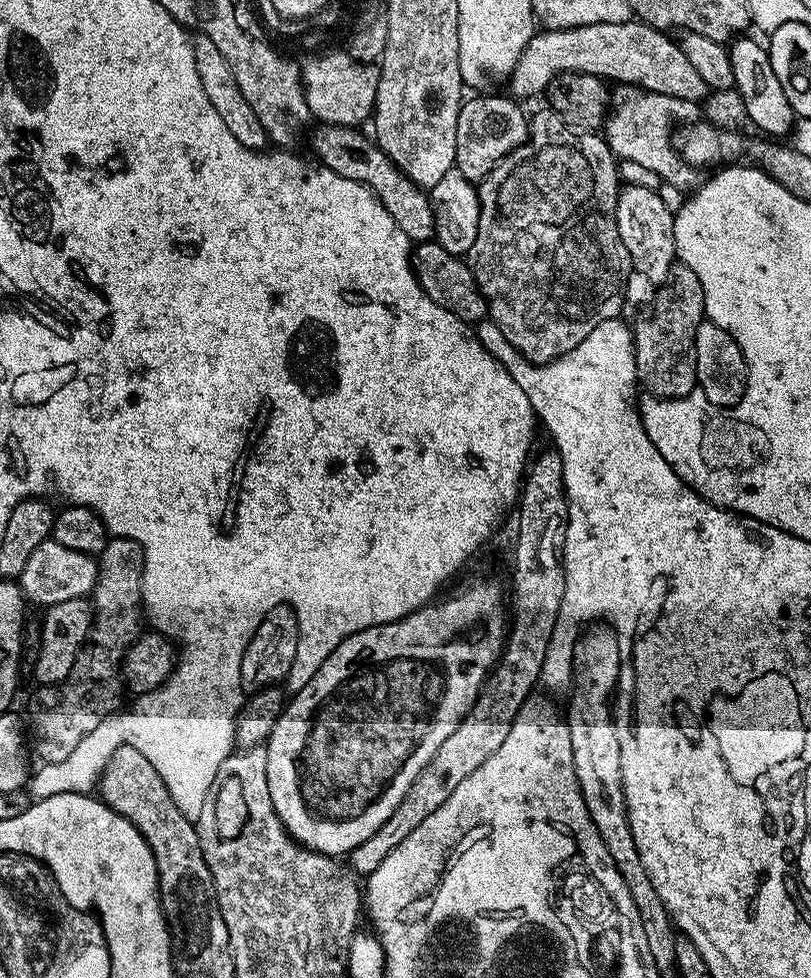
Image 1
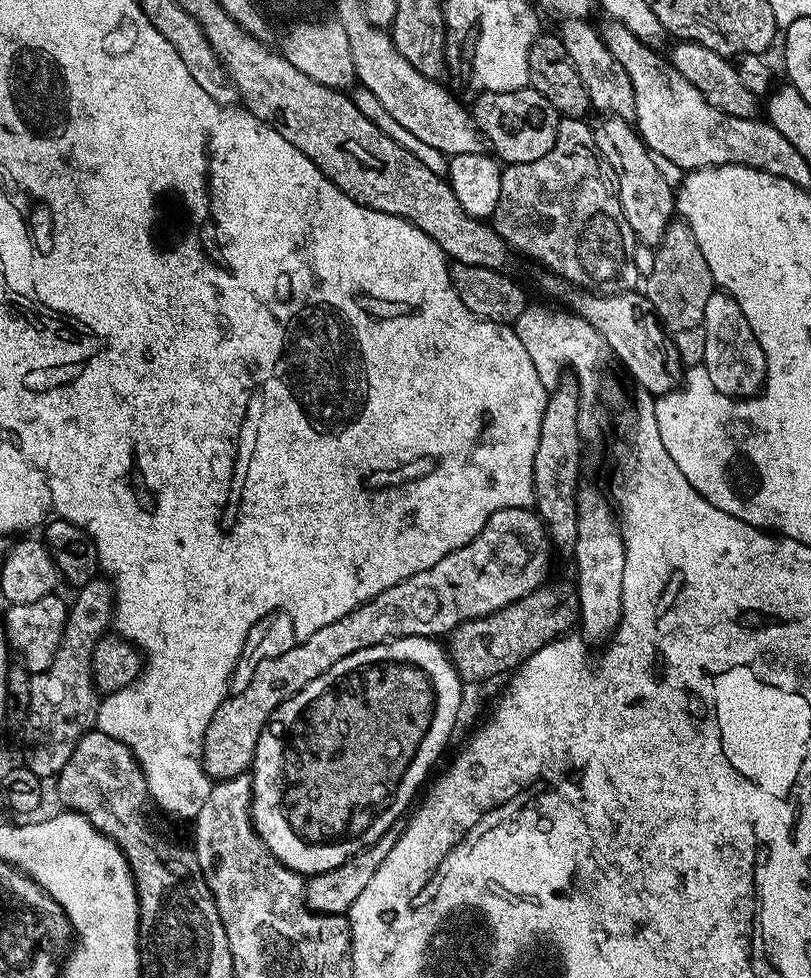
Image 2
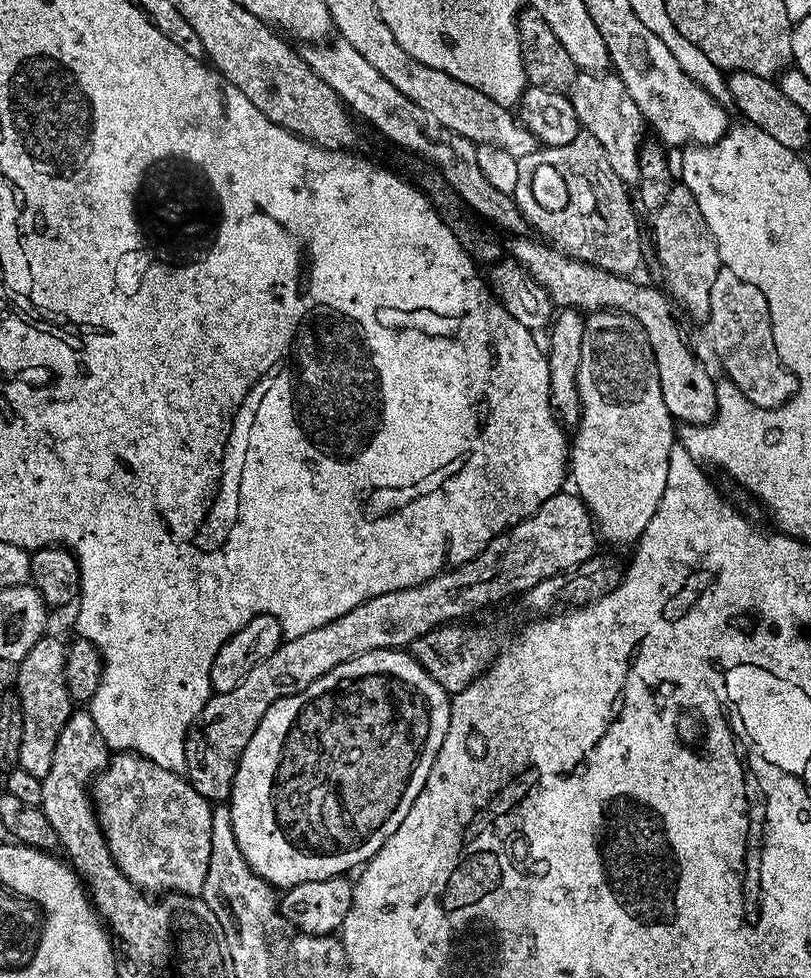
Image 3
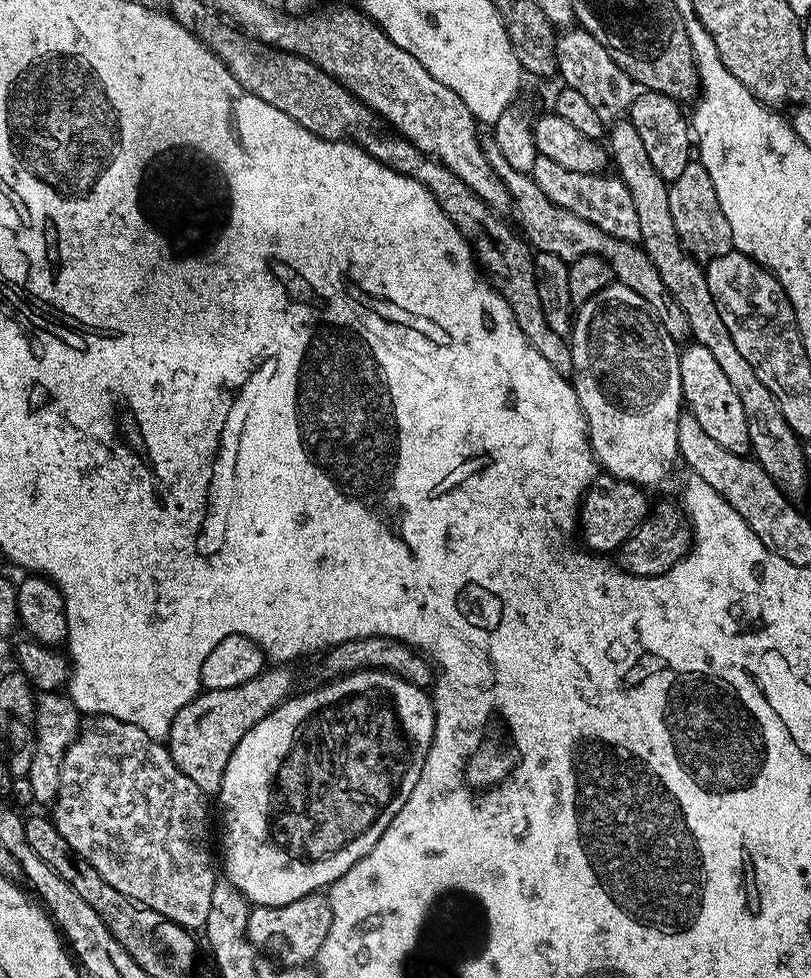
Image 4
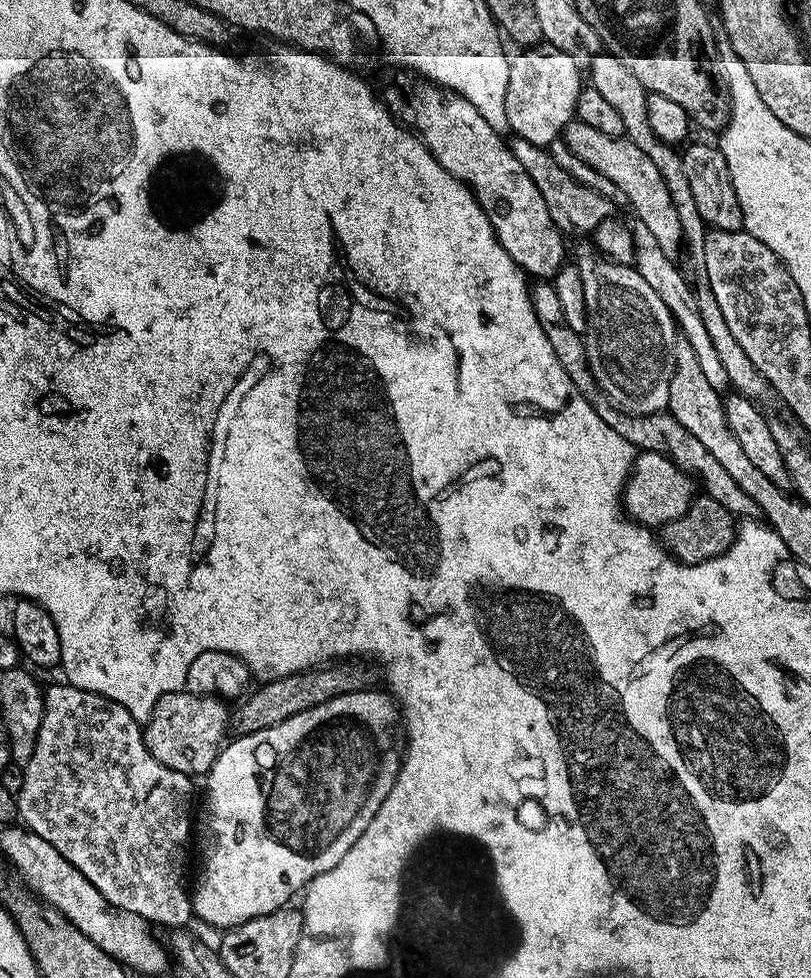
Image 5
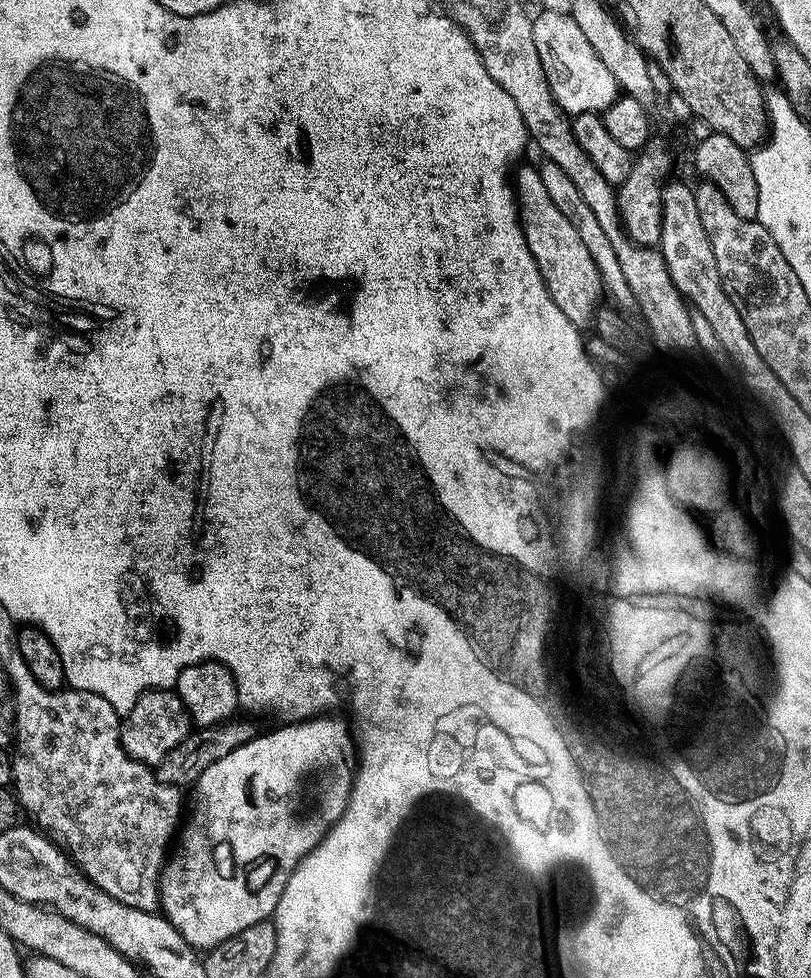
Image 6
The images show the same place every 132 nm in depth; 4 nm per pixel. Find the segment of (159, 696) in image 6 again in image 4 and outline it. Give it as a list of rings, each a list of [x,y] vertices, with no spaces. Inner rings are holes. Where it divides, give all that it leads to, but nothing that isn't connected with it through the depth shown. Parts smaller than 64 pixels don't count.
[[[288,666],[265,667],[264,671],[250,682],[242,682],[242,686],[230,686],[230,690],[204,690],[186,706],[182,706],[178,714],[174,714],[174,722],[170,722],[166,737],[166,747],[174,766],[178,766],[178,770],[182,770],[182,774],[186,774],[186,778],[190,778],[190,782],[197,784],[205,794],[219,793],[226,762],[230,762],[230,754],[234,754],[238,742],[242,742],[242,738],[246,738],[248,731],[258,726],[262,718],[269,716],[279,704],[293,695],[290,669]]]

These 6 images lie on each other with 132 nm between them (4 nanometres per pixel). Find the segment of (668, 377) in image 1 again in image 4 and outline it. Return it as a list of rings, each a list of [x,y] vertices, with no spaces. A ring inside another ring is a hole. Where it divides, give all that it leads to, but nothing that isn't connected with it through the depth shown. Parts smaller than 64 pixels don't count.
[[[699,162],[688,164],[686,170],[669,183],[668,197],[670,215],[674,218],[674,230],[678,230],[680,241],[697,260],[707,262],[733,251],[730,222],[726,222],[726,214],[722,214],[718,206],[718,198],[714,194],[714,182],[710,182],[710,174]]]

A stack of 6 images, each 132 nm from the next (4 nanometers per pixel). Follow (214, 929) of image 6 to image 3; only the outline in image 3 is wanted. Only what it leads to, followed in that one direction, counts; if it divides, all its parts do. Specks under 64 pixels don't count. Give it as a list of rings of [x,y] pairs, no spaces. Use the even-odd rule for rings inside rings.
[[[394,648],[374,650],[373,652],[362,654],[358,658],[354,658],[350,662],[342,662],[342,666],[334,666],[334,670],[330,670],[330,674],[326,674],[322,678],[310,682],[310,686],[306,686],[306,690],[302,690],[293,696],[280,696],[274,702],[274,706],[270,706],[270,710],[266,710],[266,714],[262,714],[262,722],[258,722],[258,730],[254,730],[254,734],[250,738],[250,742],[246,746],[242,758],[238,762],[238,770],[232,783],[230,807],[232,810],[234,838],[238,838],[238,848],[242,850],[242,854],[246,858],[246,862],[252,867],[252,871],[257,872],[258,875],[261,876],[265,882],[271,884],[273,888],[280,890],[285,887],[284,880],[297,883],[325,880],[331,876],[342,876],[351,873],[351,868],[356,870],[367,864],[369,858],[386,842],[386,838],[390,838],[390,834],[394,834],[394,830],[398,830],[398,826],[402,826],[402,818],[406,818],[406,814],[410,814],[410,806],[414,806],[414,798],[418,798],[422,786],[426,786],[426,778],[430,778],[430,766],[432,766],[438,758],[438,750],[442,750],[442,738],[446,738],[446,734],[448,733],[451,709],[449,693],[444,692],[442,686],[438,686],[438,682],[434,682],[434,678],[430,678],[430,674],[426,674],[426,670],[422,670],[422,666],[418,666],[418,662],[412,655],[407,651]]]

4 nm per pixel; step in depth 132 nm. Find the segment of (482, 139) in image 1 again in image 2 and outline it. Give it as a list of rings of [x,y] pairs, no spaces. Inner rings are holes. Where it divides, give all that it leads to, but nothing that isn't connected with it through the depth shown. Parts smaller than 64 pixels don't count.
[[[532,87],[519,88],[509,92],[498,92],[491,96],[481,95],[480,100],[471,109],[472,117],[476,120],[477,129],[486,141],[491,155],[497,161],[509,164],[525,164],[526,162],[538,162],[550,150],[556,141],[558,126],[562,119],[559,112],[538,90]]]

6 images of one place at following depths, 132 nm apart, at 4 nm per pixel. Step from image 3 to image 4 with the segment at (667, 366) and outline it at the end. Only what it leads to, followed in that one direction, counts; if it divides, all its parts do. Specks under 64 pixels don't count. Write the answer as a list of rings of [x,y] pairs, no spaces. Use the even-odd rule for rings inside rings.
[[[695,342],[689,343],[689,348],[686,347],[680,353],[680,377],[682,378],[682,390],[684,391],[684,404],[687,411],[694,417],[698,418],[698,426],[702,426],[702,430],[706,430],[706,435],[709,438],[714,438],[714,442],[718,442],[718,446],[722,446],[722,450],[730,450],[734,454],[747,457],[749,455],[752,443],[750,442],[750,434],[746,430],[746,413],[742,410],[742,402],[738,399],[738,393],[735,392],[734,386],[730,386],[730,382],[726,379],[726,374],[718,366],[718,361],[710,355],[710,350],[706,350],[706,346]]]

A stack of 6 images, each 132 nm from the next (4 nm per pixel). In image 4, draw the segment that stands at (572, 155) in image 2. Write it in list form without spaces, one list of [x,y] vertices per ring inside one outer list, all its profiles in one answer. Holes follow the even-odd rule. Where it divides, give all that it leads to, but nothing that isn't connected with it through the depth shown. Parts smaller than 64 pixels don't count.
[[[543,158],[537,159],[530,175],[554,203],[590,222],[597,233],[619,240],[639,241],[638,210],[634,210],[634,198],[630,198],[630,190],[619,175],[578,173]]]

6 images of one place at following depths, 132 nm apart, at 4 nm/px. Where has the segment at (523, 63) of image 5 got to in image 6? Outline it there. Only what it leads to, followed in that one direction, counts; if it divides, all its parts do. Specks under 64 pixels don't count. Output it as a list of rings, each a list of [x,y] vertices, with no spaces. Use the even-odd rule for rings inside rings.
[[[541,11],[532,21],[532,37],[534,46],[538,50],[538,58],[544,67],[544,77],[548,79],[548,85],[552,87],[552,97],[556,99],[556,105],[565,114],[577,114],[582,112],[603,113],[618,99],[618,85],[614,74],[606,64],[597,56],[592,56],[592,49],[586,40],[586,35],[579,28],[579,22],[571,15],[562,12]]]

